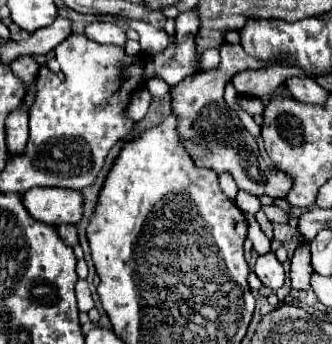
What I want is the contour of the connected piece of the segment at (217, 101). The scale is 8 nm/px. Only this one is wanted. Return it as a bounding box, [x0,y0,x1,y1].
[170,44,294,200]

